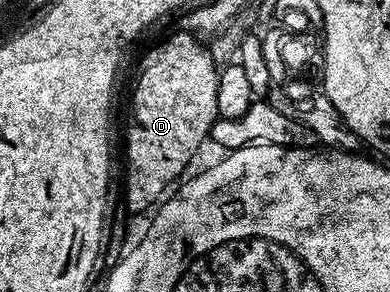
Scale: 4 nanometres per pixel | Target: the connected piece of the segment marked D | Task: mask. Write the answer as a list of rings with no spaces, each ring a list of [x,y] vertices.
[[[176,30],[174,34],[164,43],[157,44],[144,57],[143,68],[139,71],[139,80],[135,83],[135,100],[131,103],[132,112],[130,112],[137,121],[135,135],[131,135],[130,214],[135,217],[142,211],[150,212],[160,202],[159,194],[190,165],[191,158],[198,153],[203,139],[205,143],[210,136],[211,126],[219,119],[217,81],[220,68],[215,67],[214,57],[203,48],[206,46],[194,35],[181,30]]]

